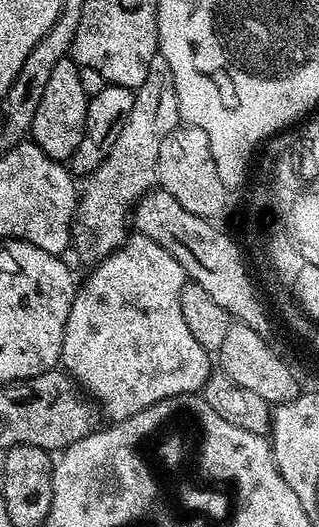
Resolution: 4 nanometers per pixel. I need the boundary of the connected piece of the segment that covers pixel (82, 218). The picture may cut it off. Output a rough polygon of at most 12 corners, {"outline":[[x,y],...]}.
{"outline":[[154,57],[108,159],[87,173],[70,226],[97,263],[159,184],[180,125],[172,67]]}

